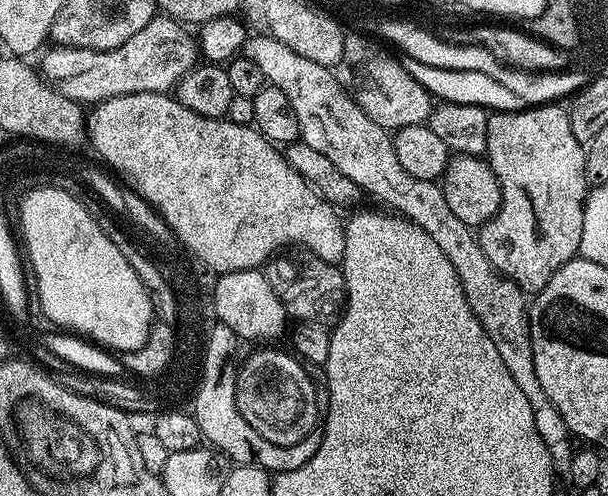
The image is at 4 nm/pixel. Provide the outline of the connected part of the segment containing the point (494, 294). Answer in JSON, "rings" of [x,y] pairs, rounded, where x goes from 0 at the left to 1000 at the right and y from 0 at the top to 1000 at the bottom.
{"rings":[[[439,71],[410,73],[403,81],[398,107],[400,113],[411,119],[411,127],[419,127],[429,139],[439,169],[457,175],[457,183],[465,183],[470,200],[477,200],[477,216],[484,216],[484,232],[490,232],[493,282],[510,288],[510,296],[516,296],[516,304],[536,313],[536,321],[543,321],[543,329],[549,329],[549,337],[556,337],[556,345],[563,345],[563,353],[569,353],[569,361],[582,361],[582,369],[589,369],[589,377],[604,395],[607,389],[615,403],[632,411],[627,415],[637,417],[643,427],[671,446],[679,446],[683,454],[694,458],[694,466],[701,466],[701,474],[707,474],[707,482],[714,482],[714,490],[720,490],[720,498],[734,514],[734,522],[740,522],[780,635],[793,651],[799,675],[806,675],[806,683],[813,683],[813,700],[819,700],[819,716],[826,722],[826,732],[832,732],[832,748],[839,748],[845,772],[852,772],[852,782],[865,796],[865,804],[872,813],[872,829],[878,829],[878,861],[885,861],[885,877],[891,877],[891,893],[898,893],[898,909],[905,909],[910,948],[923,964],[926,964],[924,960],[928,966],[939,964],[944,883],[931,861],[931,845],[924,845],[924,837],[918,837],[918,821],[911,821],[911,813],[905,813],[898,788],[891,788],[891,772],[885,772],[885,748],[878,748],[878,708],[868,657],[872,615],[865,605],[862,585],[852,581],[842,569],[840,558],[831,558],[829,552],[821,550],[806,530],[806,522],[799,522],[778,456],[760,450],[760,442],[753,442],[753,433],[747,433],[747,425],[740,425],[740,409],[734,409],[729,379],[714,365],[681,361],[681,353],[674,353],[674,345],[668,345],[668,337],[661,337],[651,310],[646,270],[637,260],[622,256],[622,248],[615,248],[615,240],[609,240],[609,232],[602,232],[602,224],[595,224],[584,194],[577,185],[571,188],[559,173],[558,159],[546,149],[551,145],[541,133],[516,127],[512,119],[490,111],[490,103],[477,103],[477,95],[470,95],[470,87],[457,87],[457,79]]]}

